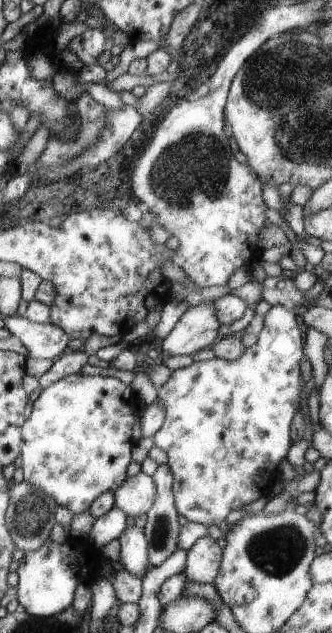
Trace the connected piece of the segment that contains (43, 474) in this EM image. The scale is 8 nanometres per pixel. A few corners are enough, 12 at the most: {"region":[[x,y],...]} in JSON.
{"region":[[71,373],[21,427],[22,478],[83,512],[127,477],[138,403]]}

